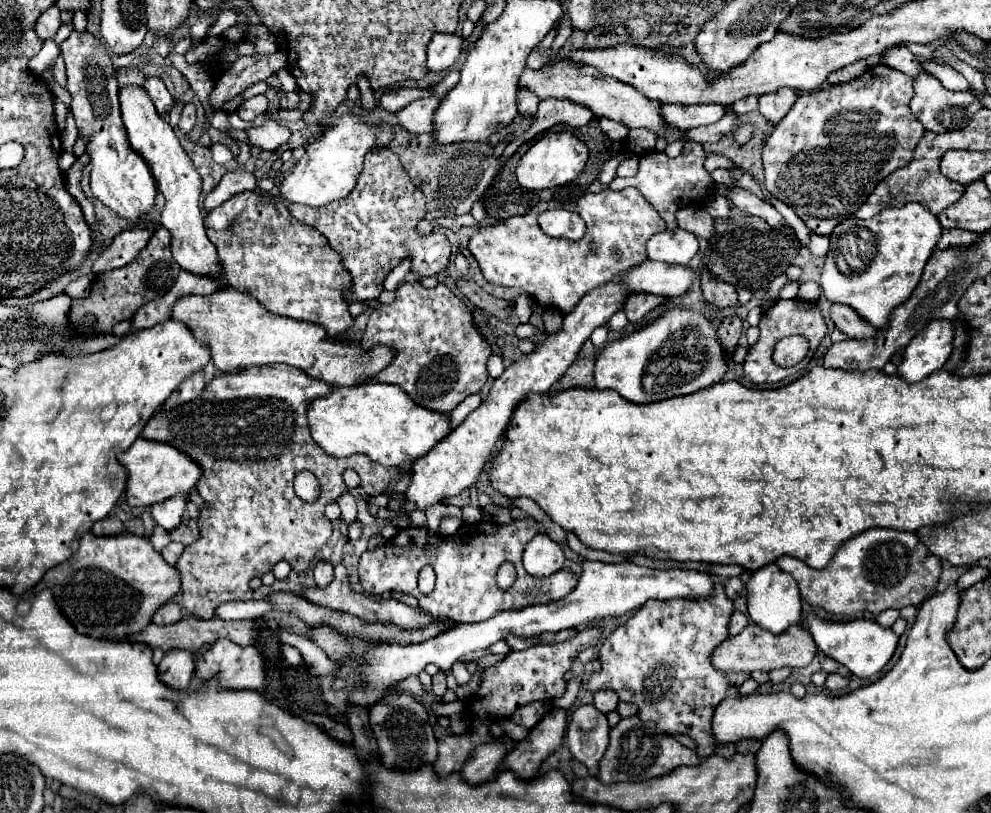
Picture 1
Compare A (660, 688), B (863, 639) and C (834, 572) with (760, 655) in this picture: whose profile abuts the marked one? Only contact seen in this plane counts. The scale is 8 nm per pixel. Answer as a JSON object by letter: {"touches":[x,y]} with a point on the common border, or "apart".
{"A":{"touches":[723,670]},"B":{"touches":[813,641]},"C":"apart"}

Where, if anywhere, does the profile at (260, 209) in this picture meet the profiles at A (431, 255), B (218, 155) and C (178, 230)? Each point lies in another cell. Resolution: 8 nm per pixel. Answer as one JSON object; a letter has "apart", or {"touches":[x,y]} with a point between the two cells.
{"A":{"touches":[327,241]},"B":"apart","C":{"touches":[213,245]}}

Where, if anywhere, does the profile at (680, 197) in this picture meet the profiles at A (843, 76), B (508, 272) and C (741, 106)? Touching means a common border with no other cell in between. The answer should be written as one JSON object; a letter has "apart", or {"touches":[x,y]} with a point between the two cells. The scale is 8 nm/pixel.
{"A":"apart","B":{"touches":[645,199]},"C":"apart"}

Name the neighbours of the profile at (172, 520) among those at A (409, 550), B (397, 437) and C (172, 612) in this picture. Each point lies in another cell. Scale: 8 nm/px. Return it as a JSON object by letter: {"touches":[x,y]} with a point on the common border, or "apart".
{"A":"apart","B":"apart","C":"apart"}

